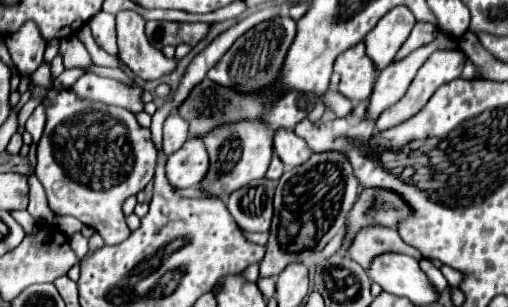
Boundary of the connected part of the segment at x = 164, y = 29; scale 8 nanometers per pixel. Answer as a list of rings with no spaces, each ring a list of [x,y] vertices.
[[[152,21],[146,25],[146,35],[148,41],[156,49],[164,49],[166,45],[196,45],[206,33],[210,25],[206,23],[168,23],[168,21]]]

